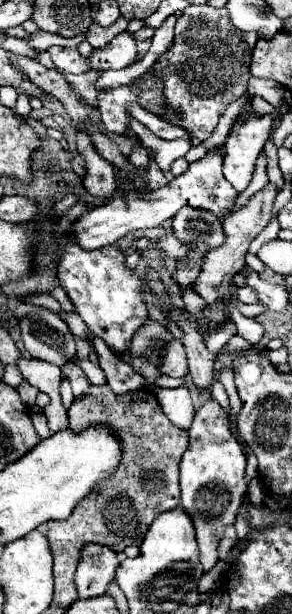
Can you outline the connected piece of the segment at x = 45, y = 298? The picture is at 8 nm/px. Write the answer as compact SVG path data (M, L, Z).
M32 295L32 297L28 299L28 303L32 303L32 305L42 305L42 307L46 307L46 309L54 311L56 315L60 315L60 313L62 313L60 303L58 303L52 295Z

